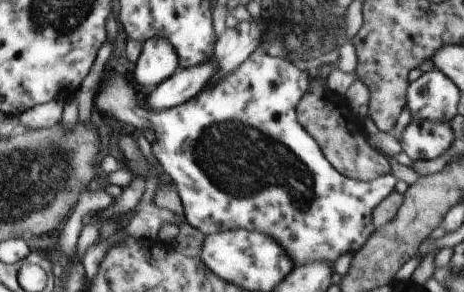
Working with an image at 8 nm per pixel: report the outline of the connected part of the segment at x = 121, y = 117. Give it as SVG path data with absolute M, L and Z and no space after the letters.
M270 30L263 38L260 46L258 46L246 61L243 61L236 70L230 72L225 78L219 82L214 82L213 86L206 86L195 98L186 100L184 103L165 110L148 110L142 105L142 95L136 87L132 87L123 75L116 72L110 72L104 76L104 72L99 81L99 86L94 97L94 106L102 115L114 117L120 122L130 123L133 125L134 132L146 131L148 128L155 131L156 139L151 147L152 155L155 155L159 165L163 171L170 177L172 183L175 184L178 195L183 203L184 217L193 228L199 229L204 235L218 234L219 232L227 232L228 230L247 230L248 232L260 232L265 236L269 236L272 240L279 243L280 247L291 257L293 264L296 266L305 266L312 262L326 262L333 264L340 255L346 255L350 252L352 255L368 241L368 238L375 232L375 225L372 221L373 209L391 192L394 192L397 178L393 174L386 174L376 178L371 182L363 182L354 178L346 177L336 171L328 160L324 157L320 146L316 140L303 128L303 124L297 118L297 105L302 96L307 92L309 84L309 71L300 70L296 65L292 64L283 57L270 57L265 50L272 37Z

